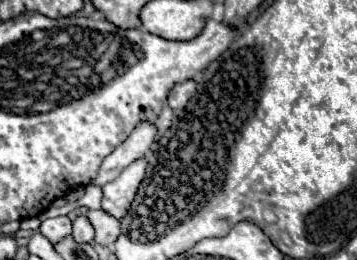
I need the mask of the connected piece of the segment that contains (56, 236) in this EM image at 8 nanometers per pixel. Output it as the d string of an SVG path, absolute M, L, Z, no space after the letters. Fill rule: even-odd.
M59 216L59 218L45 220L45 222L41 222L39 232L41 232L43 236L47 236L51 244L57 244L57 242L61 242L65 236L71 234L71 220L69 220L67 216Z

